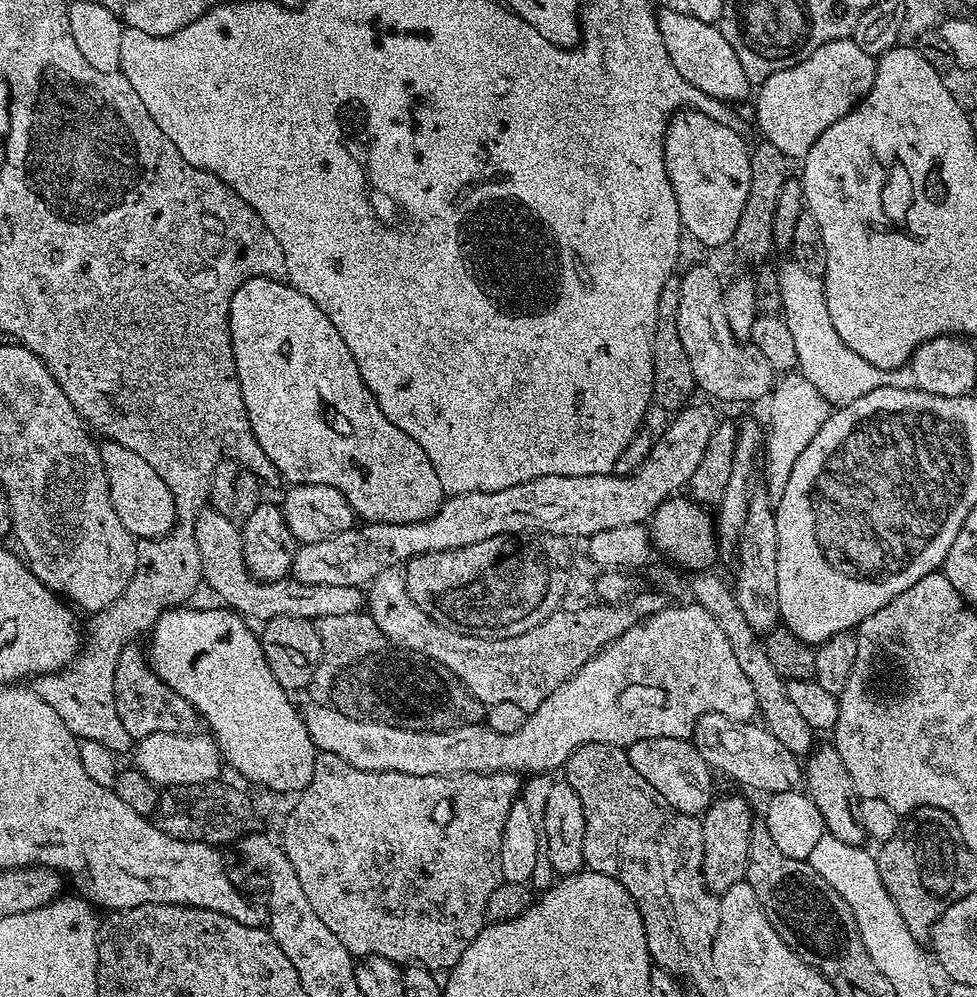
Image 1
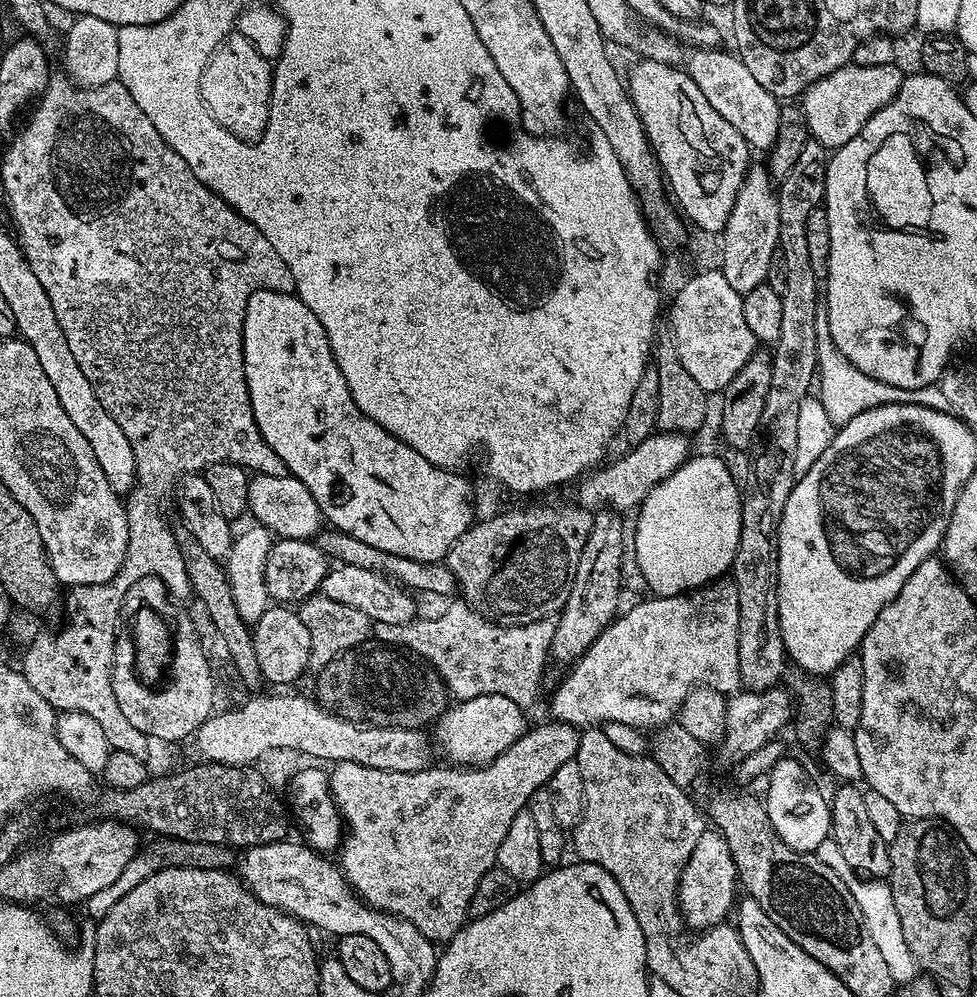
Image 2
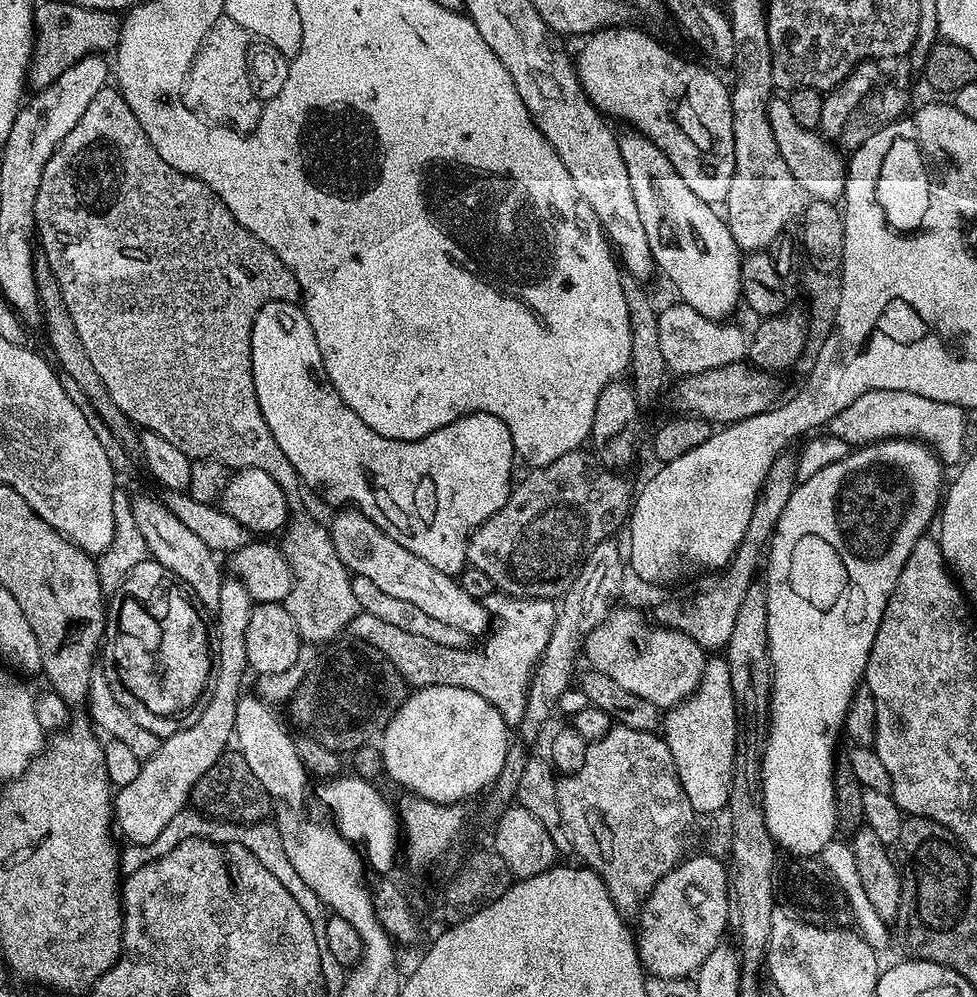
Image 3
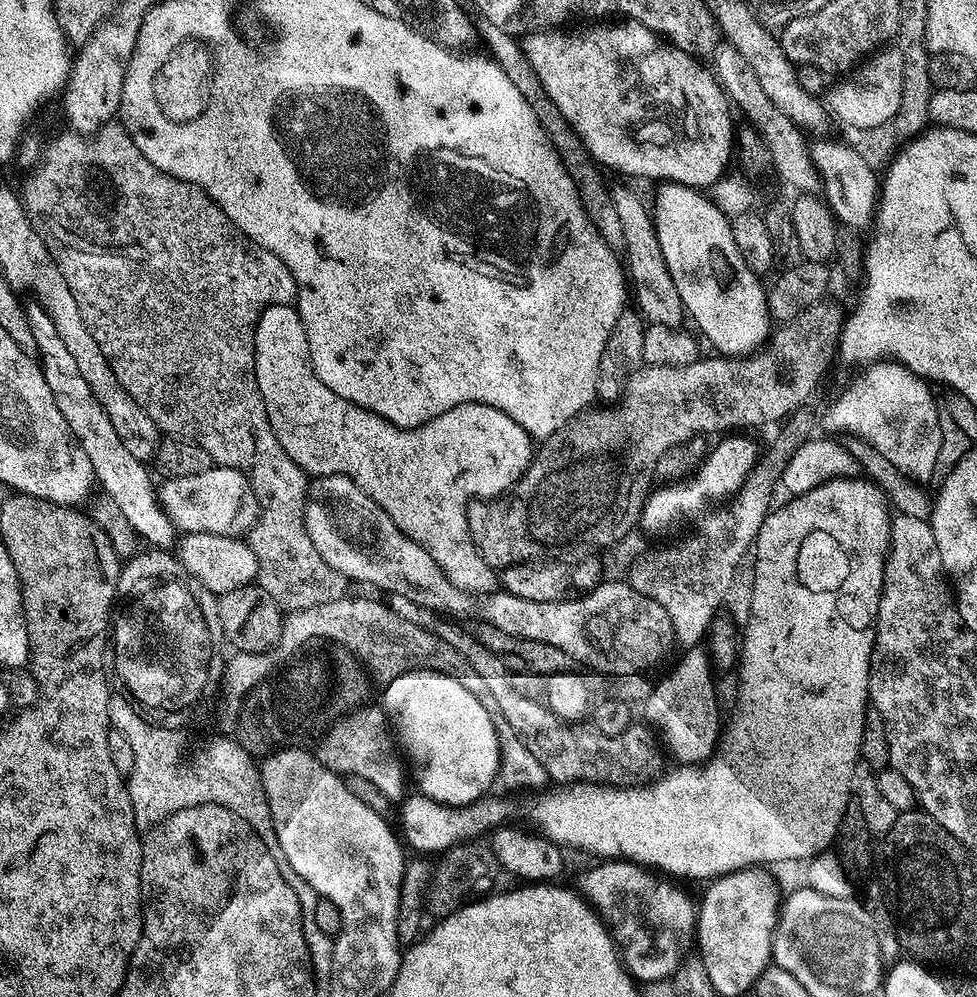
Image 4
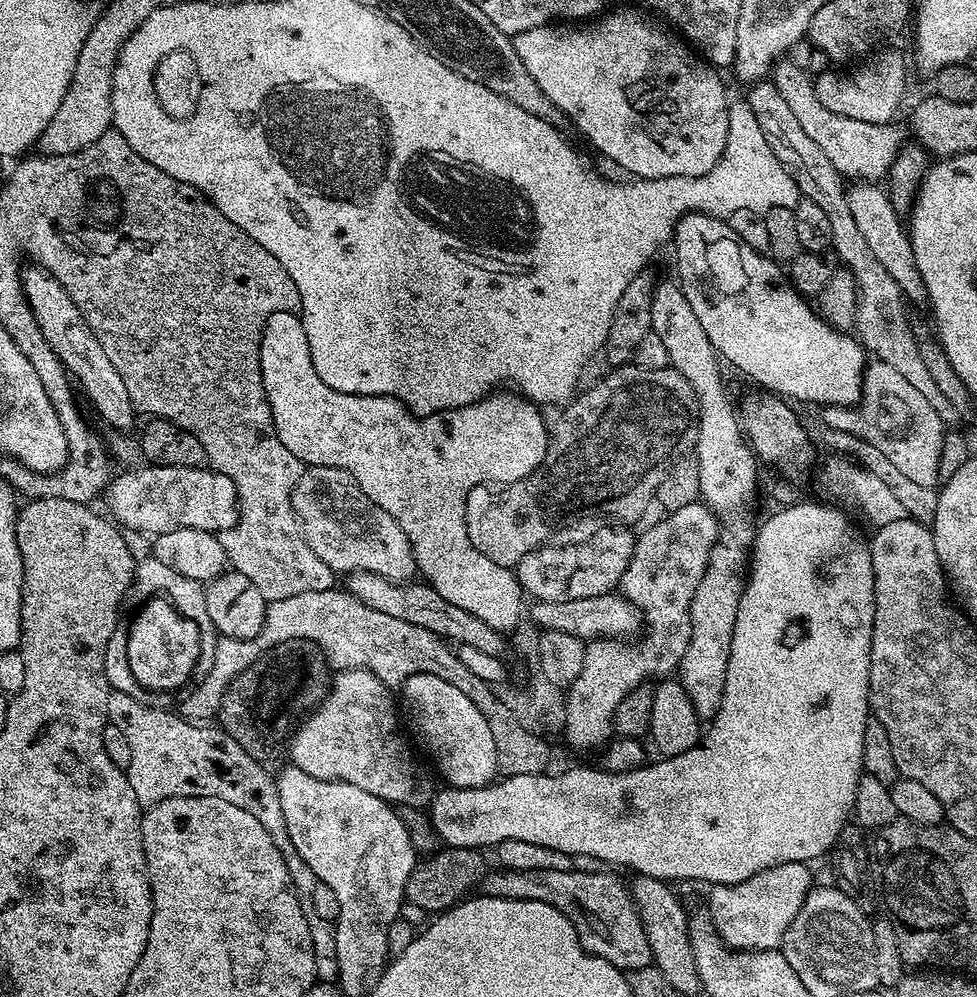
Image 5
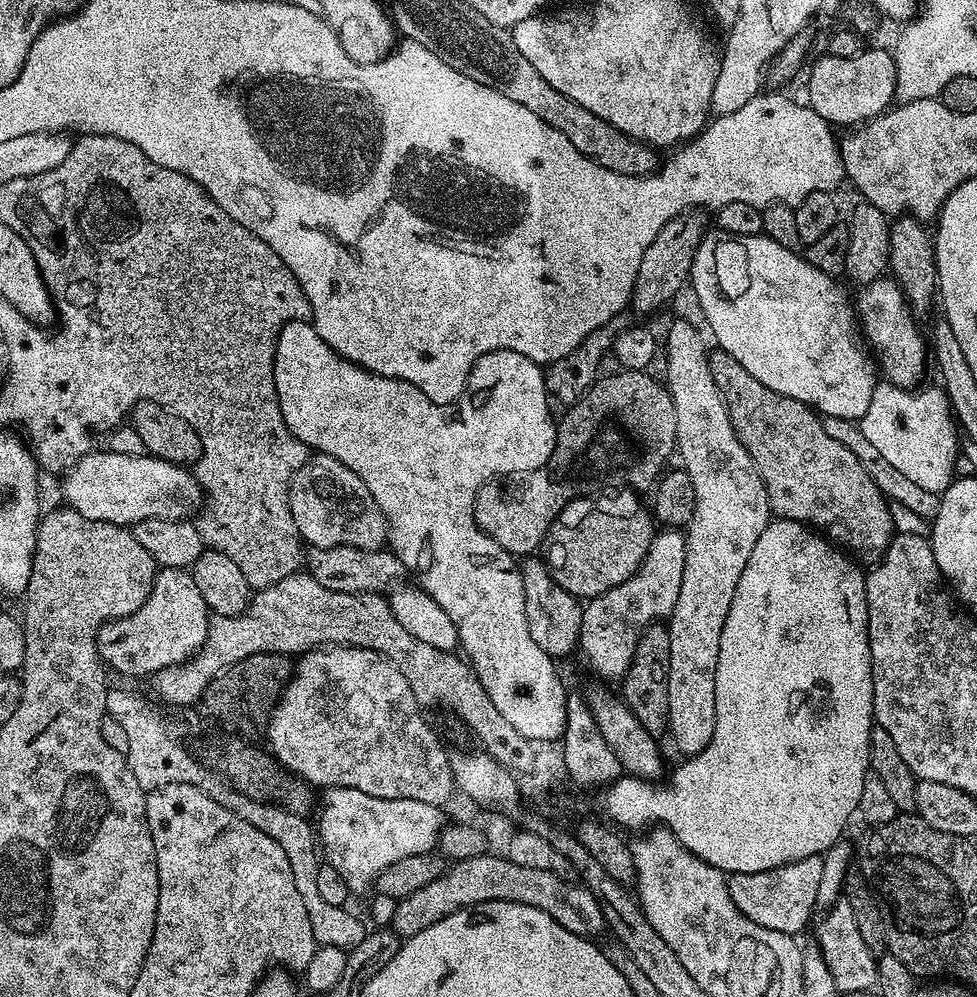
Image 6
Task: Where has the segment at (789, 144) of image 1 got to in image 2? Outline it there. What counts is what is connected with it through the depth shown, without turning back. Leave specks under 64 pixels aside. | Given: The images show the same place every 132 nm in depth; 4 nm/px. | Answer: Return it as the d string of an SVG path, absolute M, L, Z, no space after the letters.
M899 63L888 65L856 65L847 64L844 68L834 70L834 74L826 74L818 82L814 82L803 94L802 109L808 135L817 140L827 150L842 147L882 106L886 106L898 94L906 72L899 68Z

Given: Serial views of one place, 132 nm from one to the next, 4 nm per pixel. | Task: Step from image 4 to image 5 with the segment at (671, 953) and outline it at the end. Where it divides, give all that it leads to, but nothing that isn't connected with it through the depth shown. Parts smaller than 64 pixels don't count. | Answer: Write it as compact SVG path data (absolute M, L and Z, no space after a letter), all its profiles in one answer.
M510 870L489 871L482 881L483 895L511 900L546 902L554 906L574 926L580 945L590 954L610 962L625 973L649 967L653 963L650 942L642 926L642 918L632 900L627 883L623 884L608 872L576 872L566 870Z

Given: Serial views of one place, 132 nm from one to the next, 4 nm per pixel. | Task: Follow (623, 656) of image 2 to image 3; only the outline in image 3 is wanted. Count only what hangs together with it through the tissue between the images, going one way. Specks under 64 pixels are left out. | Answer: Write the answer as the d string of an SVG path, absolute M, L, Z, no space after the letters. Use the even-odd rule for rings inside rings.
M782 454L770 466L766 478L762 482L760 492L754 502L754 514L750 514L750 526L746 526L744 540L740 549L732 555L728 567L715 577L716 584L709 586L705 592L697 594L693 600L684 600L679 604L672 600L657 610L655 619L663 627L672 628L675 632L684 632L698 646L705 650L720 650L727 645L730 634L734 634L734 621L738 619L738 609L742 607L742 598L746 598L746 590L754 583L752 576L756 572L756 563L761 563L762 553L776 531L778 518L782 518L782 510L786 510L786 502L790 502L790 494L796 489L795 455ZM761 551L761 552L760 552ZM720 576L720 577L719 577ZM660 619L660 620L659 620Z

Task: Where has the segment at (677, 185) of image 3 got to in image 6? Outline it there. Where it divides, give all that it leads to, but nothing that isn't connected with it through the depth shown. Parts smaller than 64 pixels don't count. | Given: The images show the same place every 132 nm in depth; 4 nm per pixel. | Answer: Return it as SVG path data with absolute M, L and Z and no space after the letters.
M712 230L705 235L701 245L698 246L697 253L694 254L690 290L692 288L697 302L700 303L700 312L704 315L705 322L708 323L707 331L710 336L710 331L712 331L713 338L720 343L717 344L719 351L733 356L743 368L750 370L750 374L754 374L754 378L758 378L758 382L762 382L762 386L770 386L770 390L778 394L786 394L786 398L794 398L798 402L807 404L821 417L833 416L859 421L860 417L866 414L866 410L870 410L870 398L874 398L874 390L878 383L878 364L862 335L858 317L850 303L850 296L848 300L847 294L840 289L840 282L837 277L822 274L822 270L810 266L810 262L804 259L799 251L780 246L768 236L761 234L745 236L741 239L739 236L731 236L728 232Z

